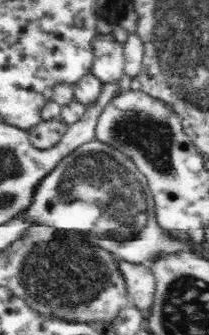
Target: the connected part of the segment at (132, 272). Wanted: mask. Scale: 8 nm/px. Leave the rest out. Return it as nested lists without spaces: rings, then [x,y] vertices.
[[[115,258],[115,263],[119,273],[125,279],[130,305],[137,307],[140,311],[149,311],[153,292],[155,292],[155,277],[150,265],[133,264],[118,258]]]

